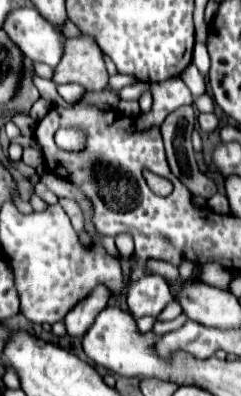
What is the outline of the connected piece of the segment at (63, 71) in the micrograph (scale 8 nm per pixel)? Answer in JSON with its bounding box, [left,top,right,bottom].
[52,35,109,91]

